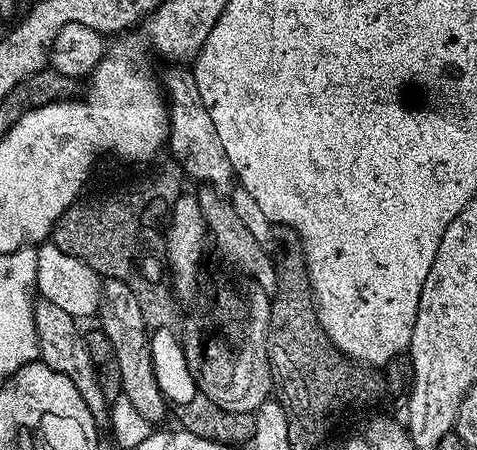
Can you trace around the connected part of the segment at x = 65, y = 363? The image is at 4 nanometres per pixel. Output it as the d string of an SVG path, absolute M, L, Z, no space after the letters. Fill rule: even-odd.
M38 299L33 305L35 314L35 330L37 331L37 341L39 342L40 363L51 366L51 370L59 370L59 374L67 374L71 382L75 382L75 390L87 402L87 410L95 418L99 426L110 423L111 401L103 394L99 386L99 378L95 374L95 366L91 362L91 350L87 350L85 332L74 316L63 310L62 307L55 305L46 299Z

